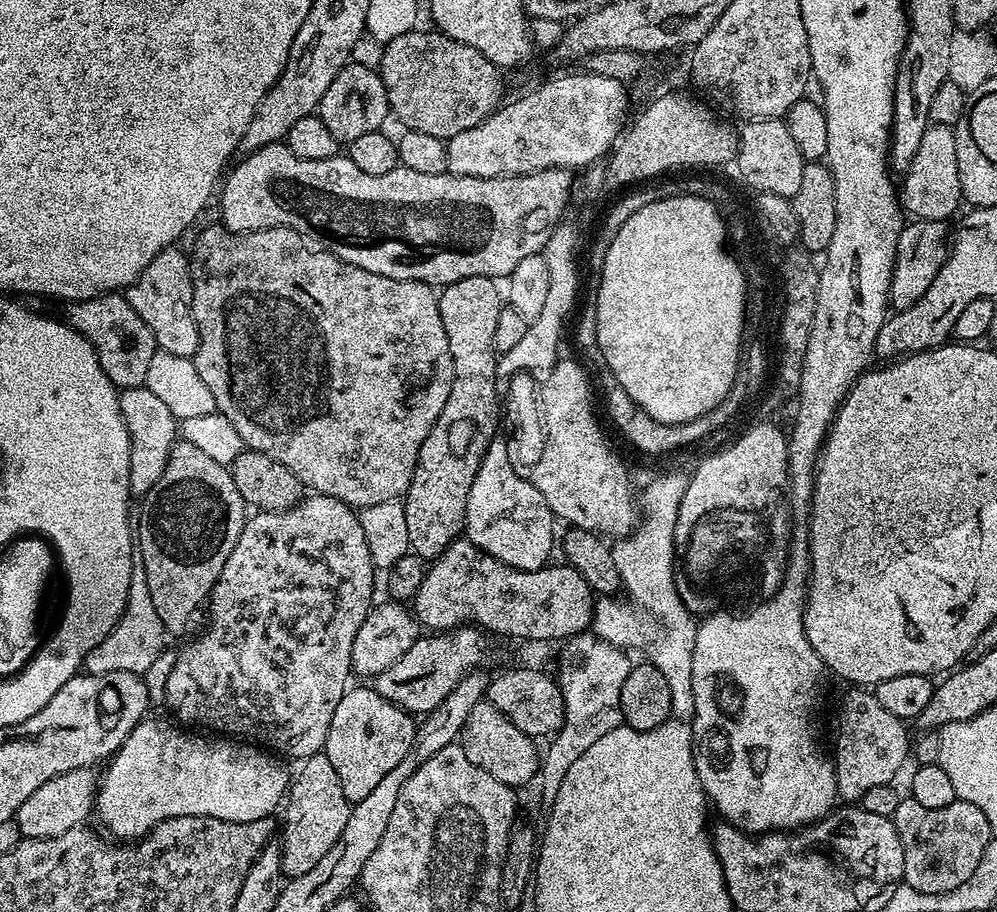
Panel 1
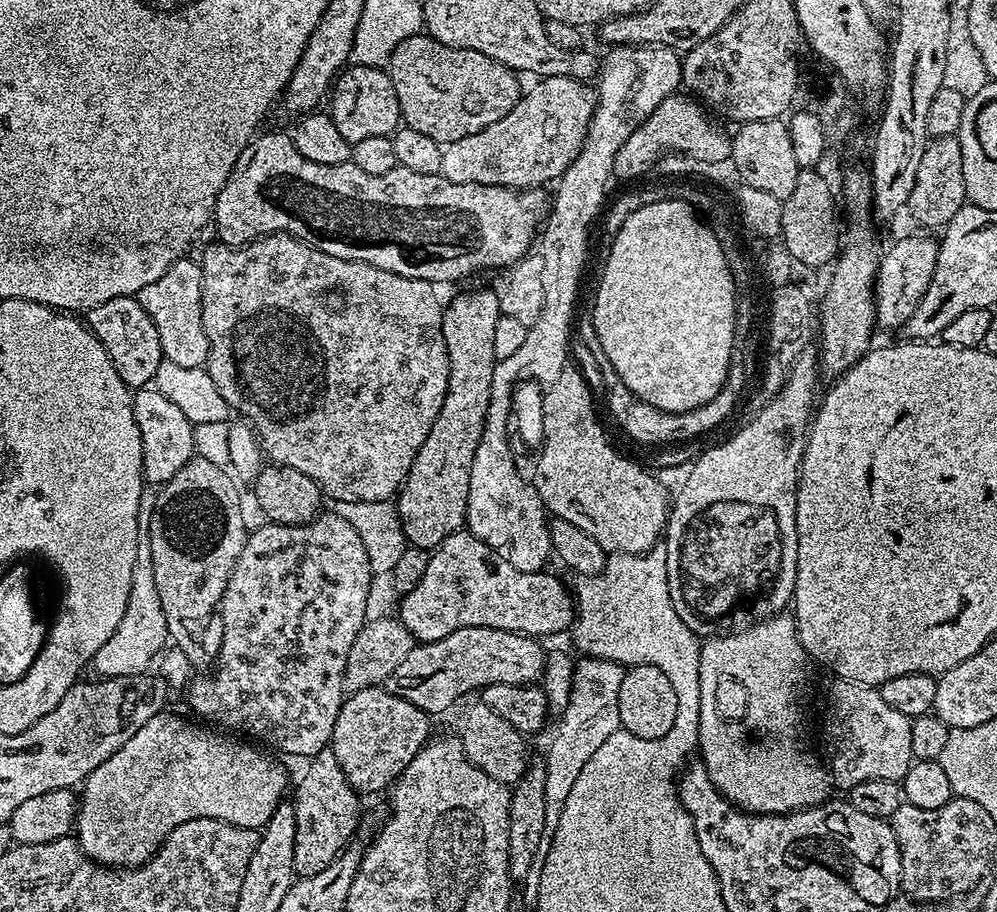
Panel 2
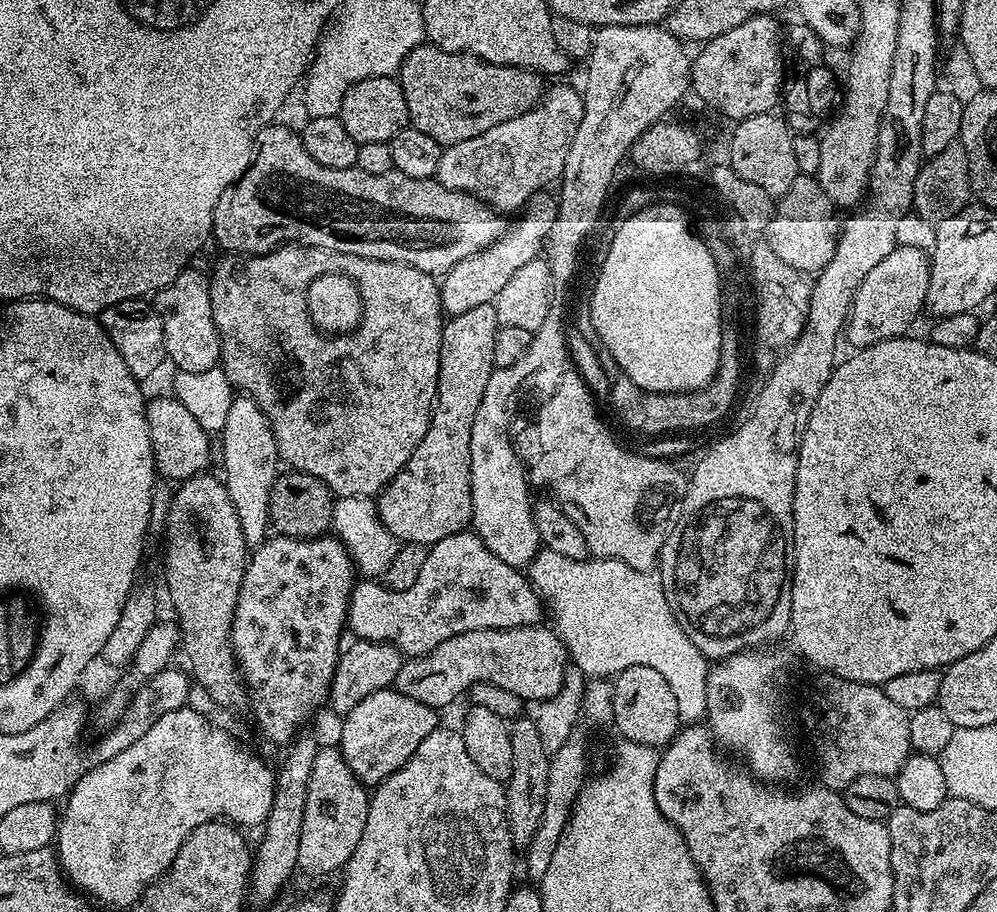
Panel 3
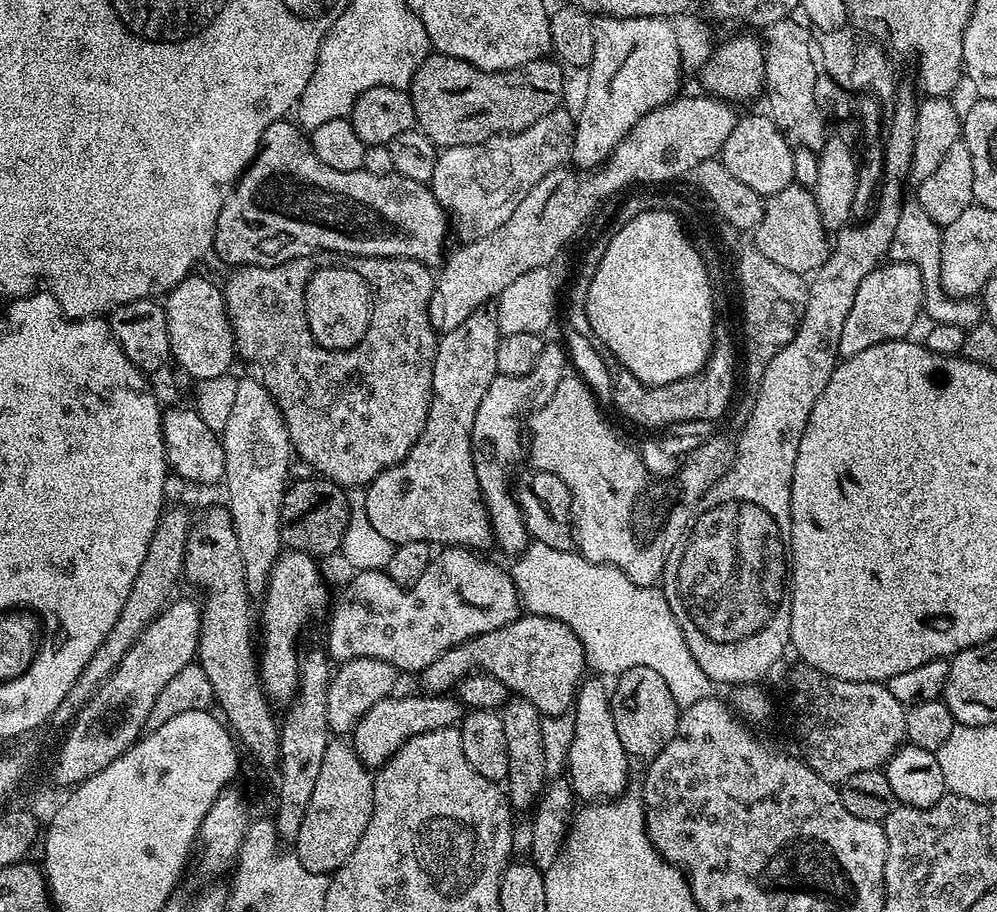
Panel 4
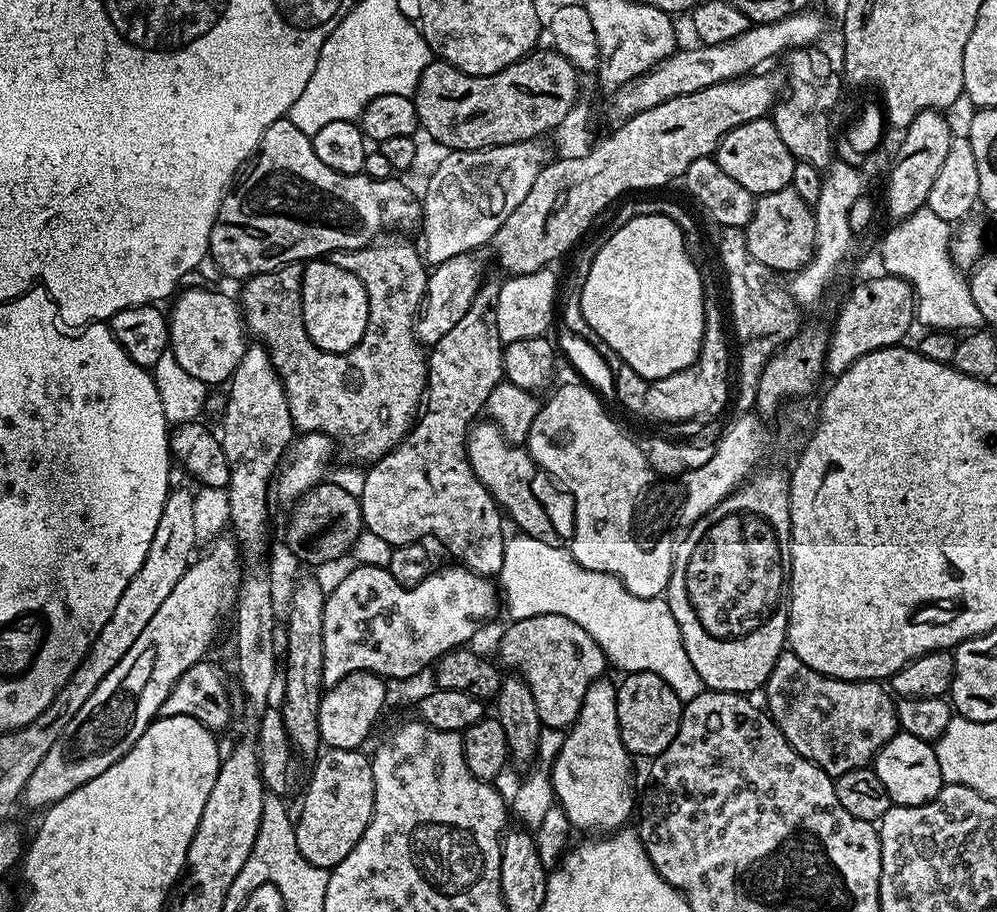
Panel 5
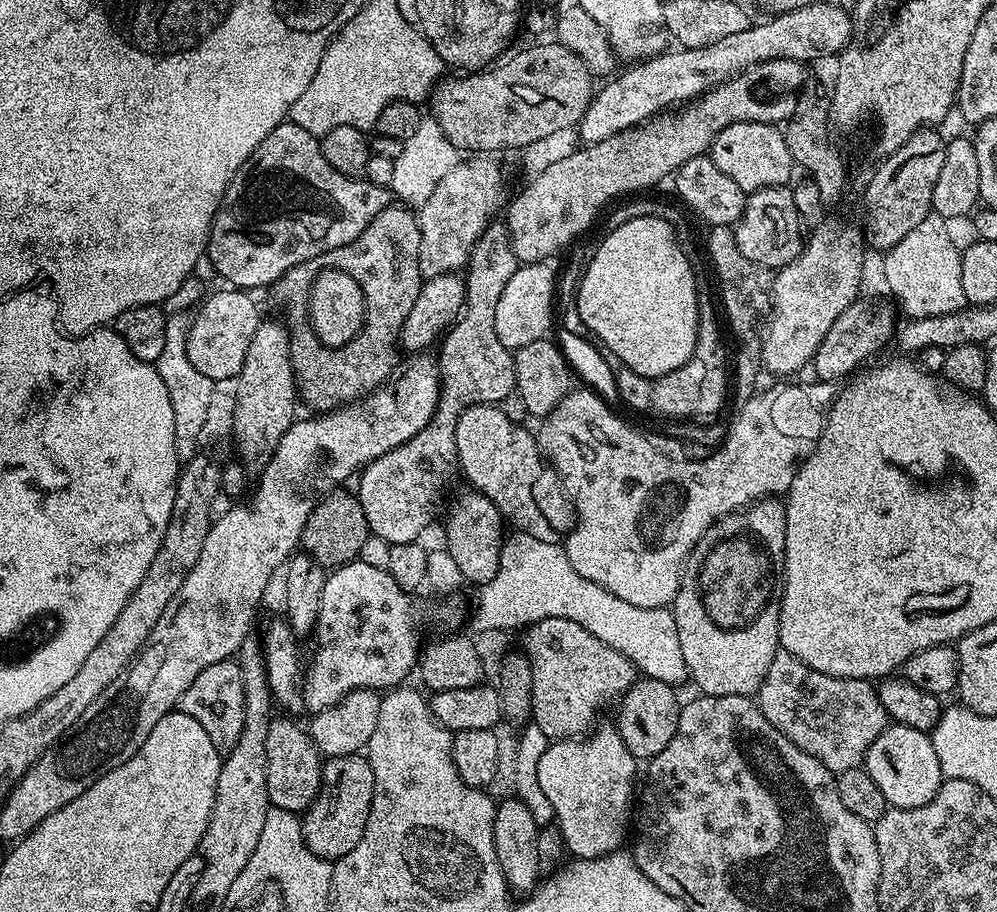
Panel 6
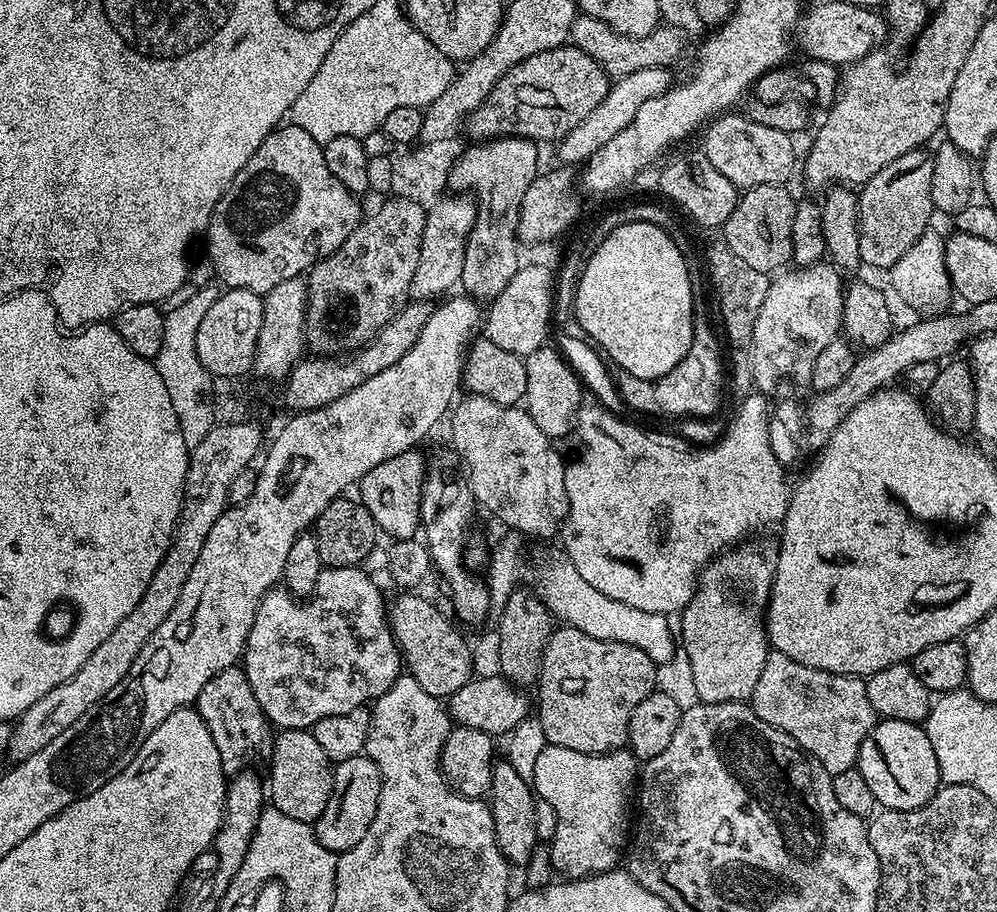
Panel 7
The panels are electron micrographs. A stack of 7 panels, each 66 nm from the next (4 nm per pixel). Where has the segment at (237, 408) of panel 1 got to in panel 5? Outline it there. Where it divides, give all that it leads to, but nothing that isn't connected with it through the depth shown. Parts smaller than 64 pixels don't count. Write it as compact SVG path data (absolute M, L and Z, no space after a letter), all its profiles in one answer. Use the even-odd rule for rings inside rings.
M380 238L364 248L339 251L334 261L361 279L369 296L369 324L362 340L348 353L327 353L319 349L307 336L303 325L302 292L305 265L284 264L272 272L249 276L243 281L244 293L238 303L244 313L249 333L258 338L268 350L272 365L284 384L284 393L290 406L290 418L297 433L321 432L334 441L352 460L375 462L393 452L412 430L422 408L422 397L428 387L428 357L425 345L416 337L416 318L424 302L429 269L426 261L408 240Z

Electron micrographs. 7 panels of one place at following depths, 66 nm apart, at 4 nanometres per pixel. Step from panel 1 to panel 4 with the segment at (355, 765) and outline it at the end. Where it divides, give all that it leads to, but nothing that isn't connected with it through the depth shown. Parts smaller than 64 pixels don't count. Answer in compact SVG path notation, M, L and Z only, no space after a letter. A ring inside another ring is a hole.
M393 694L374 702L350 733L350 743L358 758L370 770L383 768L387 760L406 741L418 734L443 728L454 728L464 719L466 712L459 699L452 694L423 694L424 696L399 696Z

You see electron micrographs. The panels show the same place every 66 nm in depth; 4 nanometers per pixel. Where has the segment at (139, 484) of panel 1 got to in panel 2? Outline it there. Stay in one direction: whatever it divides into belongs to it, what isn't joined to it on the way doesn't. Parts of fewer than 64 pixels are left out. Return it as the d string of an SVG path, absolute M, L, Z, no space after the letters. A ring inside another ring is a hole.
M155 386L135 389L132 393L132 405L134 422L138 422L138 434L142 436L144 479L153 486L170 482L170 478L174 478L174 474L178 474L178 470L182 470L182 466L186 466L186 462L190 462L197 455L193 424Z

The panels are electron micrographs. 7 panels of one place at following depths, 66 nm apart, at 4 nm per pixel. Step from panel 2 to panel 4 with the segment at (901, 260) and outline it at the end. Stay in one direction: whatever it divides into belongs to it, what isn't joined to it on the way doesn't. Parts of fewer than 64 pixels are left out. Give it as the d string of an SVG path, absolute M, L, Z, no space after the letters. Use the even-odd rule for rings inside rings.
M893 260L875 268L862 278L862 286L858 286L858 294L854 294L854 306L850 306L850 314L846 314L840 339L841 357L862 354L862 350L887 340L905 339L916 319L921 318L923 307L924 286L918 266Z

